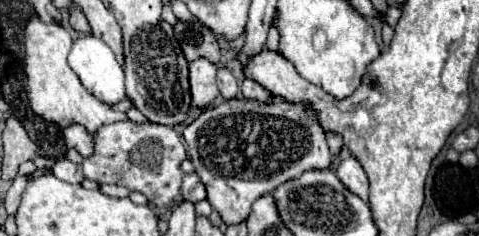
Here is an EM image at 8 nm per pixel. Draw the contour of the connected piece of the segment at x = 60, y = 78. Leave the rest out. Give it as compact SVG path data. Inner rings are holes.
M33 16L25 24L25 74L27 76L27 96L33 112L47 122L55 122L65 128L71 122L83 124L91 134L101 124L111 124L117 120L127 120L125 112L115 112L107 104L99 102L79 80L79 76L67 64L73 38L69 30L61 24L47 24L39 16Z

